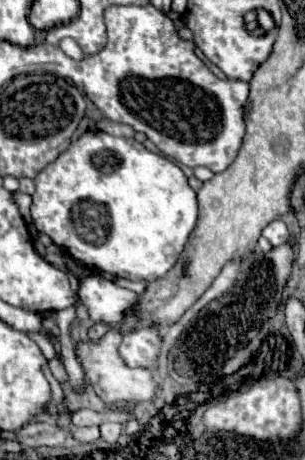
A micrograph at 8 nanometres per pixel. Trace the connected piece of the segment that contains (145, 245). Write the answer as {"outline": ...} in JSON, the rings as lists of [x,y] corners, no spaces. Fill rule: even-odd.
{"outline":[[[103,131],[83,133],[33,183],[31,219],[37,231],[49,235],[57,247],[65,249],[83,265],[131,281],[155,281],[163,277],[175,265],[197,221],[197,195],[173,161],[151,153],[135,139],[115,137]]]}

